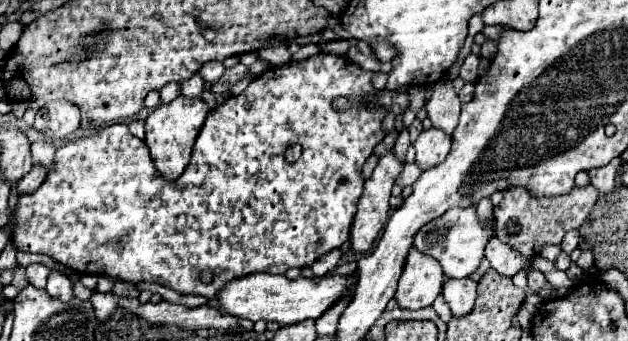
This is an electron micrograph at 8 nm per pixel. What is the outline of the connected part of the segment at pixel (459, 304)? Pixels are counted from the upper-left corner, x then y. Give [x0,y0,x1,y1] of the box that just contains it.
[442,278,476,316]

